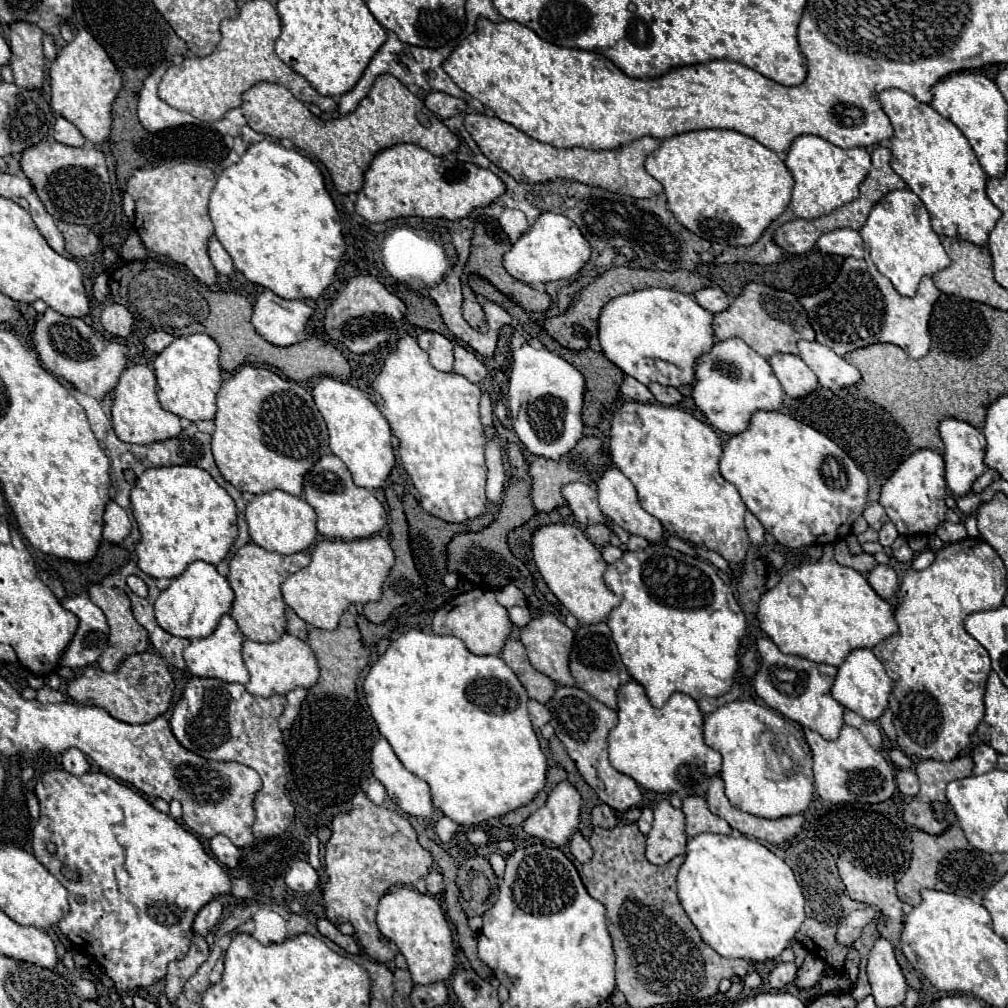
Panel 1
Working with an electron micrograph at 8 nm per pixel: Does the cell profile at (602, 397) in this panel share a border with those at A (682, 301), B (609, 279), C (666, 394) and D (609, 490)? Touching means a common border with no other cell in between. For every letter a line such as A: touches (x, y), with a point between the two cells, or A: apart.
A: touches (613, 363)
B: touches (566, 346)
C: apart
D: apart

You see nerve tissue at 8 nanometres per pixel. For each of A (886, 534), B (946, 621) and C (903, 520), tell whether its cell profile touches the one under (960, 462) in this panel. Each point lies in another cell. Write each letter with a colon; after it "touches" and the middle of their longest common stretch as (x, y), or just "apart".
A: apart
B: apart
C: touches (944, 473)

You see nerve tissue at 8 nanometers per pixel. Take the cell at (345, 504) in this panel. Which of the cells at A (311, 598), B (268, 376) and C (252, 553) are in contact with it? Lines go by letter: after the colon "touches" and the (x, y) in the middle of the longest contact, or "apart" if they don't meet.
A: touches (349, 540)
B: touches (308, 470)
C: apart

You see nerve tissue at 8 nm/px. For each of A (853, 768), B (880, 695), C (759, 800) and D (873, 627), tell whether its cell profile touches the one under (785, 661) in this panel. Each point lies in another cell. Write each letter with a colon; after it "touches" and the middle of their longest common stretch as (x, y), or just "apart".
A: touches (821, 735)
B: touches (830, 691)
C: touches (770, 707)
D: touches (796, 654)

